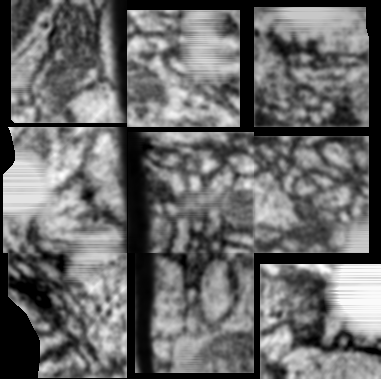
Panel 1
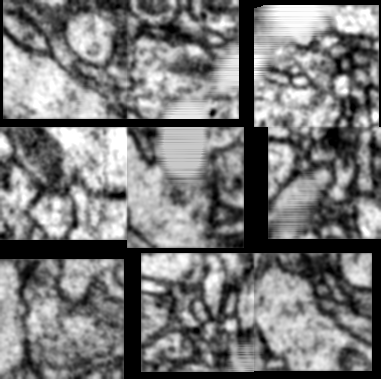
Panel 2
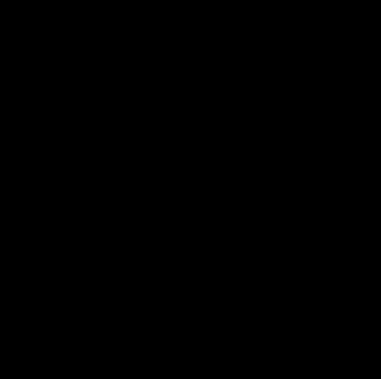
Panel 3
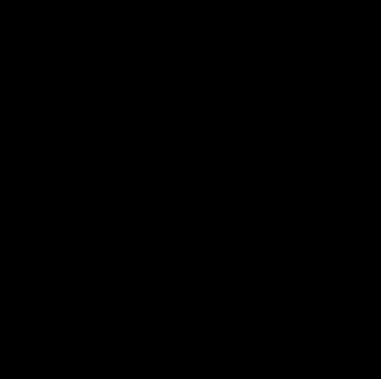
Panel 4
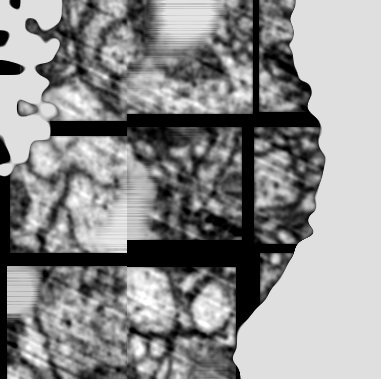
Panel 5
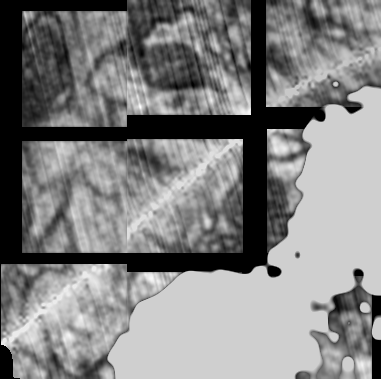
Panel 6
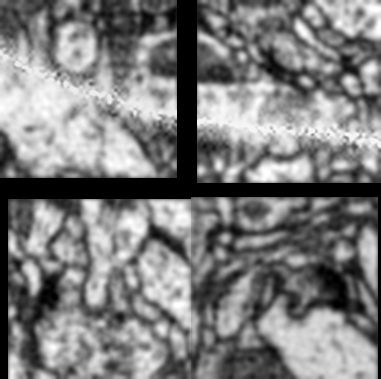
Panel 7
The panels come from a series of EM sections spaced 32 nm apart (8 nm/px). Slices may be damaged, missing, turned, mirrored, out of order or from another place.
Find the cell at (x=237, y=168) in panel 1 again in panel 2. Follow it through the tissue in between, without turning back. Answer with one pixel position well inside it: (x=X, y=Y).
(x=276, y=130)

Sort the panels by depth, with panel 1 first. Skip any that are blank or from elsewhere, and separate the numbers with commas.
1, 6, 5, 7, 2

